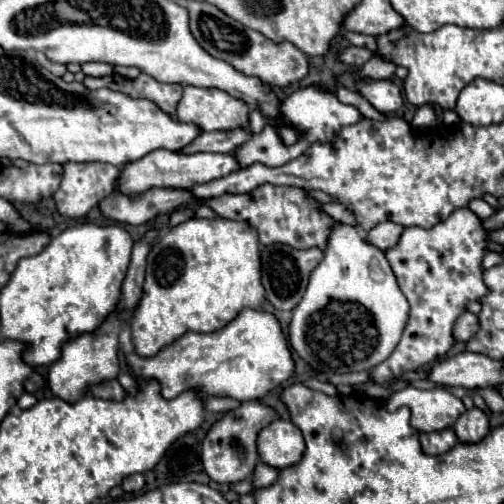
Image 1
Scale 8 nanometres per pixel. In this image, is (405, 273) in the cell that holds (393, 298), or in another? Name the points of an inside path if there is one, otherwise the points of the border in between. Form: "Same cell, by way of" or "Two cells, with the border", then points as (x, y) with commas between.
Two cells, with the border (392, 353), (396, 345), (398, 345), (406, 326), (407, 316), (409, 315), (409, 303), (398, 285), (398, 280), (384, 252)

